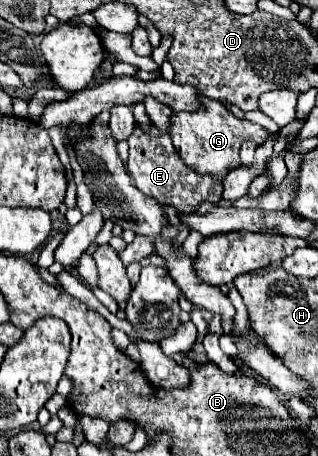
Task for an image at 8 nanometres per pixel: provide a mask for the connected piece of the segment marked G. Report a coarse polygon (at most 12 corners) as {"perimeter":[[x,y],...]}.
{"perimeter":[[203,98],[171,118],[183,162],[223,182],[241,166],[239,148],[271,134]]}

